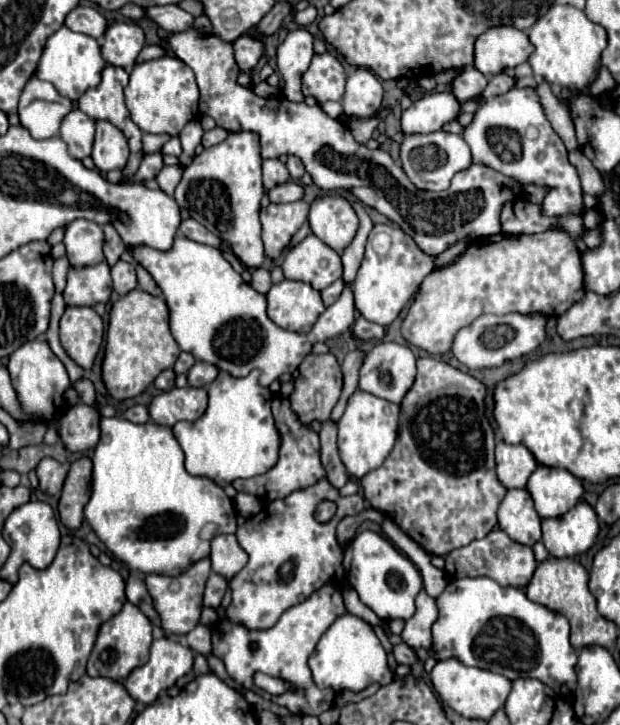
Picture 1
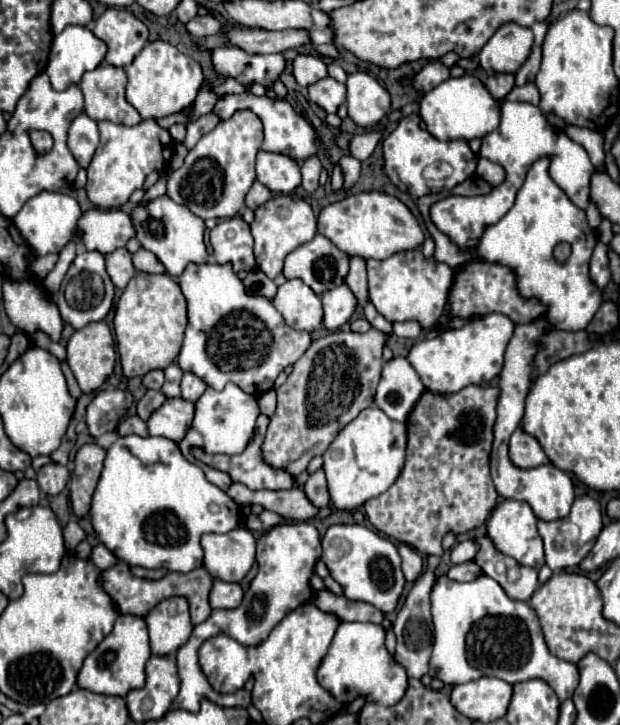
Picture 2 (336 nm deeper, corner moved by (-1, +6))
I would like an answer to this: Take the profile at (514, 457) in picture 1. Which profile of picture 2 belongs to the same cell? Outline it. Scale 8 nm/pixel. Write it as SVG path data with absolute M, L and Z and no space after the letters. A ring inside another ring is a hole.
M518 427L510 437L510 461L520 469L530 469L548 463L548 457L538 441Z

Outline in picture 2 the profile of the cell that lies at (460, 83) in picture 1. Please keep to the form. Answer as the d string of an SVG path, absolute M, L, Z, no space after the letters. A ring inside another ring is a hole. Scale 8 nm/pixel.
M492 73L488 75L484 87L494 99L504 99L514 87L514 75L512 73Z

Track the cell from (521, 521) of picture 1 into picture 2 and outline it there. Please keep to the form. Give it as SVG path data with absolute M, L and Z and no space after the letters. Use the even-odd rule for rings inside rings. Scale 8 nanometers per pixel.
M504 499L502 503L496 505L488 519L488 535L494 541L496 549L500 549L504 555L514 557L522 565L530 565L534 569L540 569L544 565L544 551L542 551L542 541L536 531L536 515L532 513L532 507L524 501L516 499Z

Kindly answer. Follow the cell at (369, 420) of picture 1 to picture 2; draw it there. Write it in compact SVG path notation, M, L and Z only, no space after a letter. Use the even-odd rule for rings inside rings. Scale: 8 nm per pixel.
M368 407L352 419L324 453L324 471L336 509L352 511L366 499L384 493L400 475L406 449L406 423L390 419L382 409Z

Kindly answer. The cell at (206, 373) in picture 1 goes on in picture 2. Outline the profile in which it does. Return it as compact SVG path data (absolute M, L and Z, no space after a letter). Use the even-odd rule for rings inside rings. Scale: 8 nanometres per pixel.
M184 373L184 379L182 379L182 397L188 399L188 401L196 401L204 391L206 391L206 383L194 375L194 373Z

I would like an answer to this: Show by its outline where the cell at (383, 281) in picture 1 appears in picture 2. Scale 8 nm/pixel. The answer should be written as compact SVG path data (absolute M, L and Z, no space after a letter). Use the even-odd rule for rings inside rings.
M420 249L400 251L388 259L368 259L368 291L370 301L388 321L418 321L424 329L432 329L448 301L454 271L436 259L424 259Z

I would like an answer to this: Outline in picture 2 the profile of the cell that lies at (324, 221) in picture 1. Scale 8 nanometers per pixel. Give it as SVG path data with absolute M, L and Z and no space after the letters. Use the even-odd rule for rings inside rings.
M378 191L350 195L342 201L326 205L318 215L318 233L328 237L350 257L358 255L362 259L384 259L400 249L416 249L424 241L424 233L408 207L396 197Z

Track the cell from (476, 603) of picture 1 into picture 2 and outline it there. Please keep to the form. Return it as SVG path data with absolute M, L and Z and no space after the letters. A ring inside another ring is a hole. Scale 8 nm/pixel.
M440 575L432 589L432 619L434 619L434 649L430 657L430 677L438 677L446 685L468 683L486 675L504 679L506 683L542 679L554 689L560 701L572 697L578 685L578 667L550 653L534 609L530 609L526 601L510 599L504 593L504 589L488 575L480 575L468 583L458 583L448 579L446 575Z

